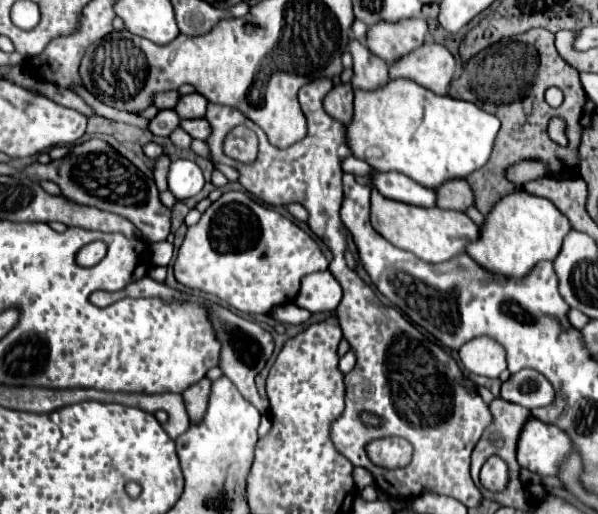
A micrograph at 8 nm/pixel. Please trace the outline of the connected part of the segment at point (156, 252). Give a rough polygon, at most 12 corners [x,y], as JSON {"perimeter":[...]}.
{"perimeter":[[169,241],[151,243],[155,265],[169,265],[173,245]]}

